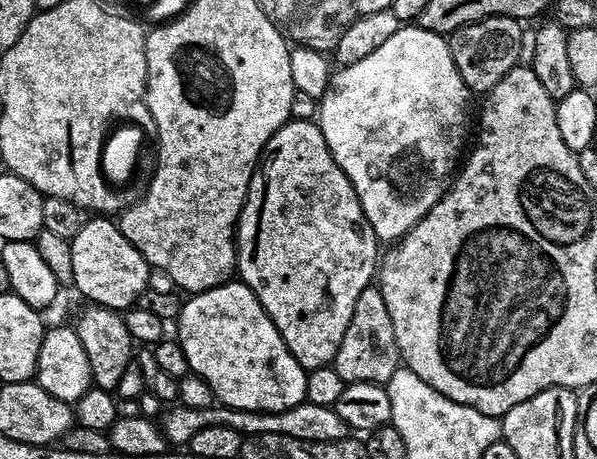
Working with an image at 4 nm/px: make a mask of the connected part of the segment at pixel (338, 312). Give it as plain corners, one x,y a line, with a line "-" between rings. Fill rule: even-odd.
290,120
284,122
281,127
267,140
265,153
260,162
257,163
257,169
253,172
253,179
249,185
249,191
245,197
245,203
241,209
241,219
237,221
235,231
235,241
237,243
237,265
236,273
240,281
246,282
255,292
259,304
267,312
267,316
275,324
279,336
283,336
283,344
299,360
299,364
305,371
311,371
315,368
323,368
332,363
334,356
339,352
339,344
343,344
343,332
347,332
347,324
351,324
351,312
355,312
355,300
359,300
359,292
367,288
375,278
379,270
379,243
363,208
359,204
359,196
355,196
355,188
351,188
351,180
335,164
335,156
331,156
331,148
327,148
327,140
323,140
323,132
316,121
298,122

